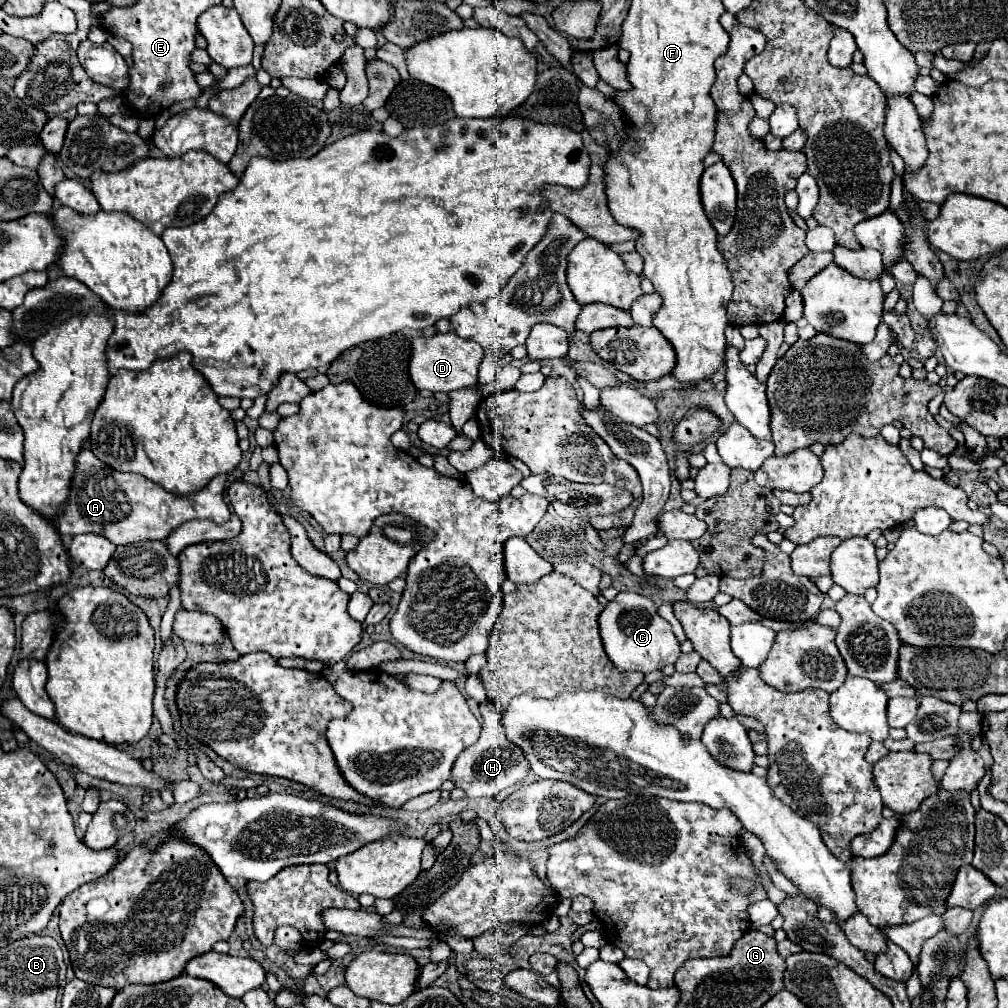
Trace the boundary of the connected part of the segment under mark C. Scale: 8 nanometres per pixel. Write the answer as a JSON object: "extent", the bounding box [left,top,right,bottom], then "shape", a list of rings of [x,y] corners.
{"extent":[598,593,680,671],"shape":[[[618,593],[616,599],[604,607],[598,623],[604,651],[620,671],[660,671],[662,667],[672,665],[680,655],[680,645],[668,621],[658,615],[658,609],[648,597],[642,597],[638,593]]]}

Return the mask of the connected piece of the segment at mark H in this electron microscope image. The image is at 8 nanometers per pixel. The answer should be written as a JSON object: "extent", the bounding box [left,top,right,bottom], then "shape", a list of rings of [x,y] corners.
{"extent":[452,701,528,797],"shape":[[[492,701],[480,703],[482,713],[482,735],[472,749],[466,749],[466,753],[460,753],[456,759],[456,765],[452,767],[452,781],[454,787],[462,789],[466,797],[484,797],[484,795],[498,795],[500,791],[508,789],[510,785],[516,785],[524,781],[528,773],[528,761],[524,761],[522,751],[512,745],[504,737],[504,725],[500,725],[500,713],[492,705]]]}

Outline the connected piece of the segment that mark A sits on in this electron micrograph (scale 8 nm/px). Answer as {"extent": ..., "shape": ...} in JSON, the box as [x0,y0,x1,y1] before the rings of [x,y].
{"extent":[58,449,230,545],"shape":[[[82,449],[76,457],[76,475],[70,479],[68,501],[60,509],[58,531],[62,537],[96,533],[110,539],[114,545],[138,543],[148,539],[166,539],[166,535],[178,525],[190,519],[210,519],[224,523],[230,517],[230,509],[224,501],[228,477],[214,477],[208,485],[192,495],[174,495],[164,491],[154,481],[136,473],[120,473],[102,463],[90,449]]]}

